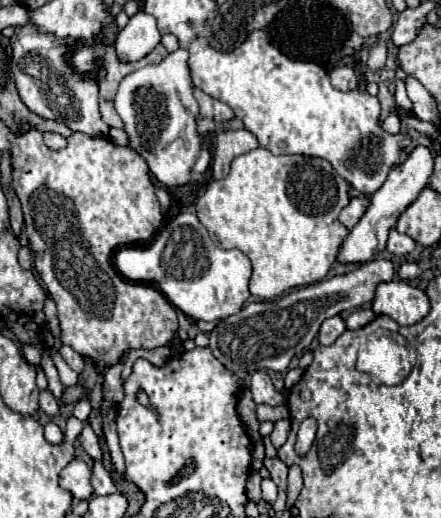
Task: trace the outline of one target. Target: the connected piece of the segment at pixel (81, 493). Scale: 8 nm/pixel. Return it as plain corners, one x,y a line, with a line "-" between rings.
75,458
59,474
59,486
69,490
77,500
89,500
93,496
89,476
91,476
91,468
83,460

